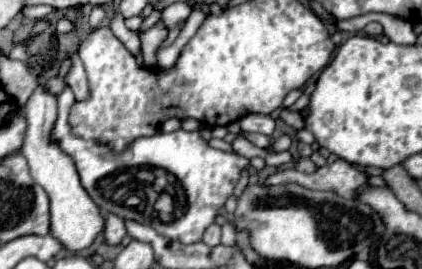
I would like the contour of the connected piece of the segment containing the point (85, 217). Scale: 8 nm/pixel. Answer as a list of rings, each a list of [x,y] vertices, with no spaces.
[[[37,89],[25,107],[27,117],[27,137],[21,153],[29,161],[31,177],[47,191],[51,199],[51,235],[57,237],[67,249],[81,251],[93,243],[97,233],[103,229],[103,217],[99,213],[99,207],[93,203],[93,199],[87,195],[87,191],[81,187],[77,169],[67,157],[59,145],[49,143],[49,131],[57,117],[57,99],[43,89]]]

